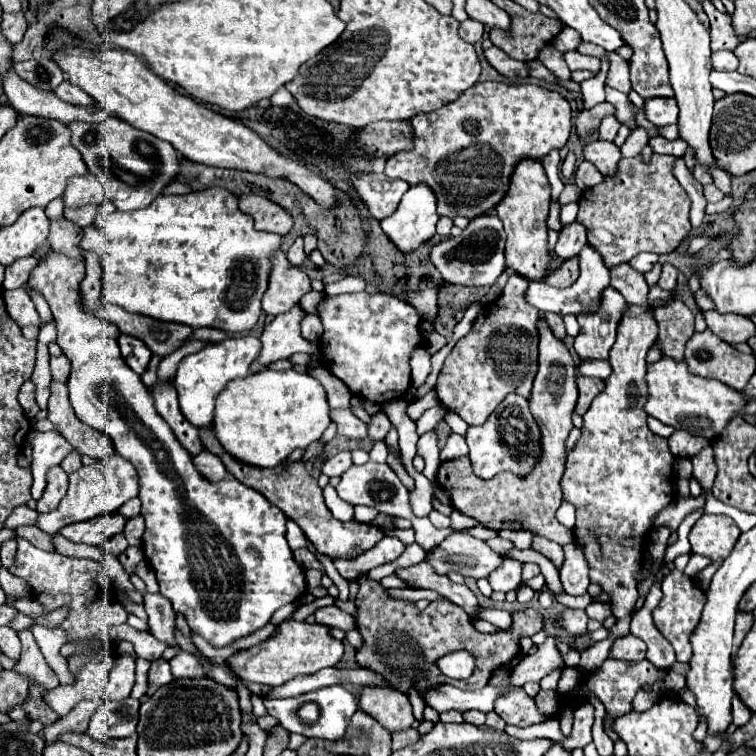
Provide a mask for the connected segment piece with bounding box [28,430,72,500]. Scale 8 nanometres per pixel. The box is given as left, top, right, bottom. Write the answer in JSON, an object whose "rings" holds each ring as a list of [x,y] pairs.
{"rings":[[[32,430],[28,434],[28,440],[32,444],[34,450],[34,460],[32,460],[32,498],[40,500],[42,492],[46,488],[46,472],[54,466],[60,466],[60,462],[72,452],[72,446],[56,432],[40,432],[40,430]]]}

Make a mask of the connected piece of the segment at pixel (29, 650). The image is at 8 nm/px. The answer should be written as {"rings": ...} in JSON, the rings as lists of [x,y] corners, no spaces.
{"rings":[[[30,626],[20,632],[20,640],[22,640],[22,658],[20,658],[20,662],[16,664],[14,670],[28,676],[30,682],[42,684],[46,690],[56,688],[58,686],[58,676],[46,664],[42,652],[40,652],[40,646],[34,640],[34,634],[32,634]]]}

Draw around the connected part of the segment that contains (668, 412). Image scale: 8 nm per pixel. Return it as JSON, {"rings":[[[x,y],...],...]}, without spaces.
{"rings":[[[662,358],[656,364],[648,366],[646,382],[650,398],[644,408],[650,416],[674,426],[676,430],[686,430],[694,436],[706,436],[708,440],[714,440],[718,434],[722,434],[726,424],[734,416],[740,416],[746,408],[746,400],[742,400],[738,390],[732,390],[718,380],[698,378],[688,372],[686,362],[676,362],[672,358]]]}

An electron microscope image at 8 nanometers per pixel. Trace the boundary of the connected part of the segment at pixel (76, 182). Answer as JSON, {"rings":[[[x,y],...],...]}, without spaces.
{"rings":[[[88,174],[88,176],[70,178],[62,198],[66,208],[82,208],[88,204],[100,206],[106,200],[106,194],[104,194],[104,188],[98,184],[96,176]]]}

